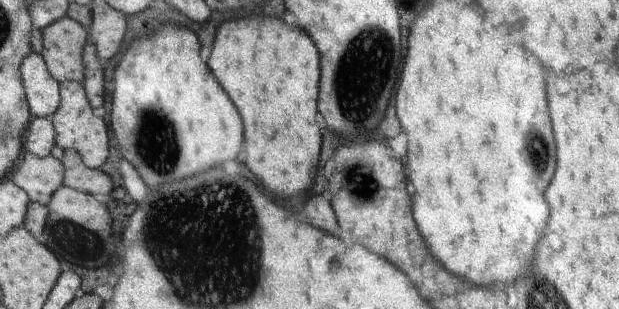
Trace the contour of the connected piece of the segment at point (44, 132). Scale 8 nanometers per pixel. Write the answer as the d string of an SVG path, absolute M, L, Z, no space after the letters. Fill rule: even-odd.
M34 116L25 147L41 158L47 158L52 155L52 149L58 144L58 136L57 127L51 118Z

